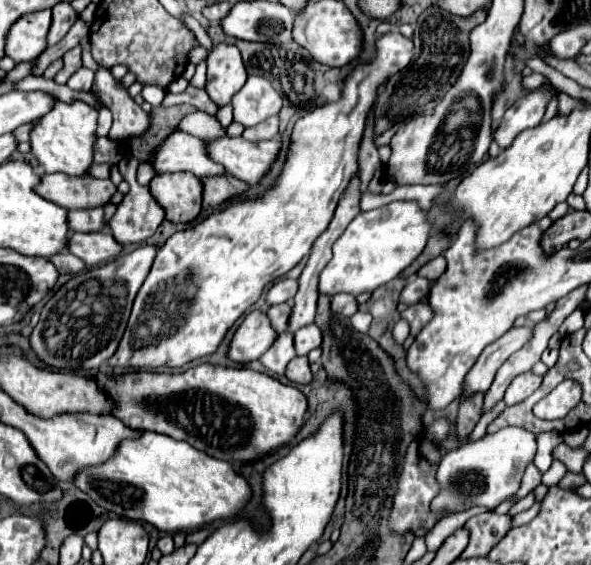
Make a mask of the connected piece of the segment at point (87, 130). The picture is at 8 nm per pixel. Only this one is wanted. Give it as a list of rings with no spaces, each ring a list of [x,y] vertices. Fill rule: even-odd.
[[[61,100],[55,102],[53,110],[45,114],[39,124],[31,132],[31,150],[41,162],[43,170],[49,172],[63,172],[71,176],[87,176],[93,164],[93,146],[97,140],[97,112],[91,110],[83,102],[65,104]]]

